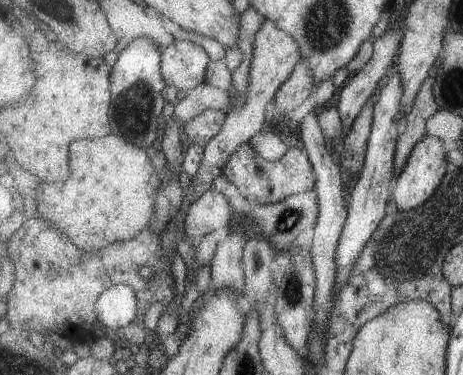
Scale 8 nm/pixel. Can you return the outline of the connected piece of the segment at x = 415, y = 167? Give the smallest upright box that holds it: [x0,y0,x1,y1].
[393,134,447,211]

